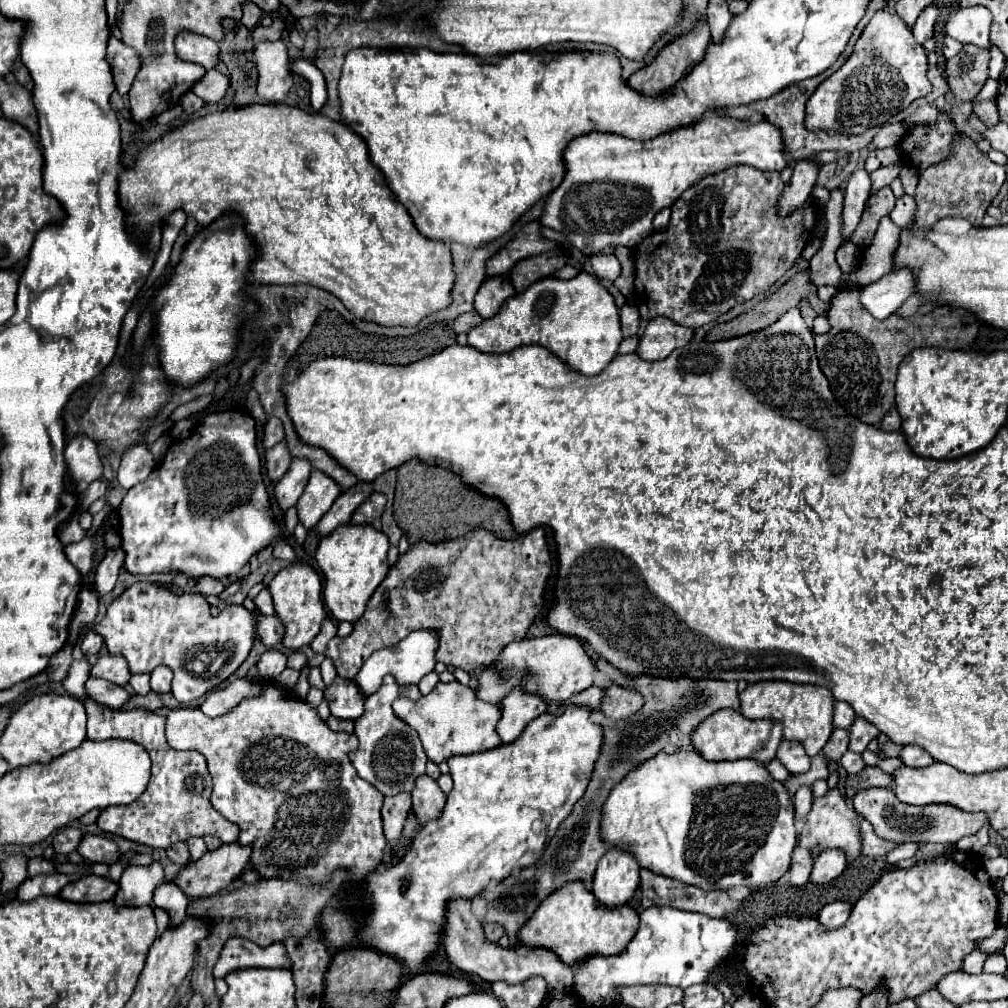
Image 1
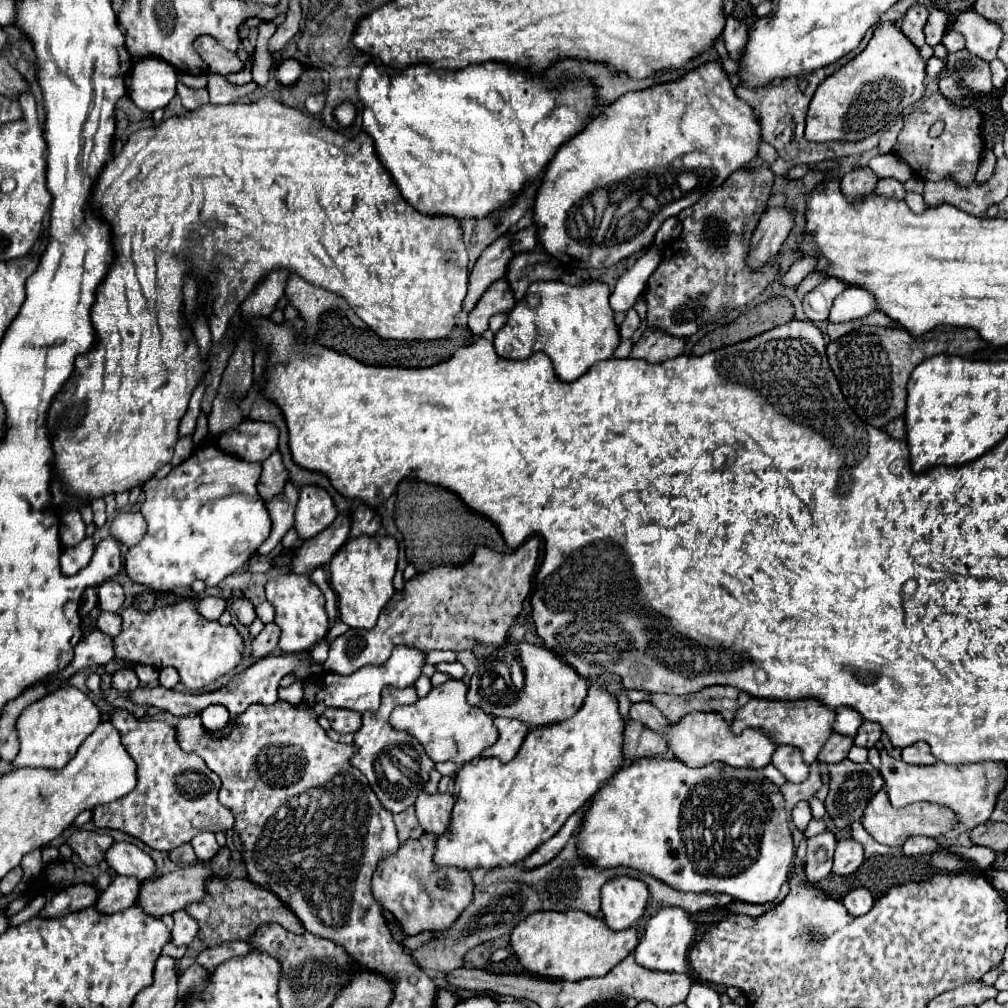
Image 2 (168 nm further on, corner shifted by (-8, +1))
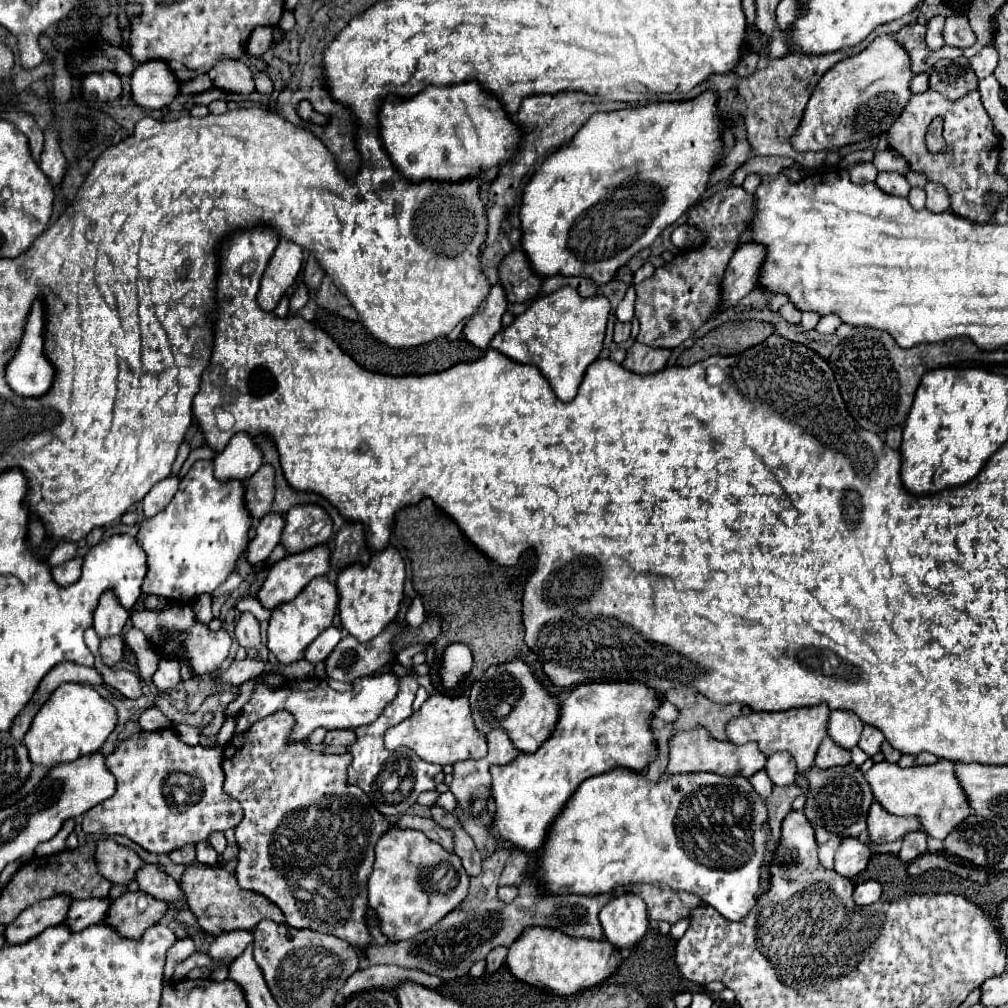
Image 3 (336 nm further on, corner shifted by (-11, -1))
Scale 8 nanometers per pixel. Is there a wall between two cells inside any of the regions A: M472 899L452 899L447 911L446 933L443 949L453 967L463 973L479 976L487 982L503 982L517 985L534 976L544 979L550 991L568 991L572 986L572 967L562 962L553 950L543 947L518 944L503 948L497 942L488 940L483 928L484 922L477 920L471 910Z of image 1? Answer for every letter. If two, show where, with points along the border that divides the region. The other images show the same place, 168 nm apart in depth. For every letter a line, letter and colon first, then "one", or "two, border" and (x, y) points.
A: one

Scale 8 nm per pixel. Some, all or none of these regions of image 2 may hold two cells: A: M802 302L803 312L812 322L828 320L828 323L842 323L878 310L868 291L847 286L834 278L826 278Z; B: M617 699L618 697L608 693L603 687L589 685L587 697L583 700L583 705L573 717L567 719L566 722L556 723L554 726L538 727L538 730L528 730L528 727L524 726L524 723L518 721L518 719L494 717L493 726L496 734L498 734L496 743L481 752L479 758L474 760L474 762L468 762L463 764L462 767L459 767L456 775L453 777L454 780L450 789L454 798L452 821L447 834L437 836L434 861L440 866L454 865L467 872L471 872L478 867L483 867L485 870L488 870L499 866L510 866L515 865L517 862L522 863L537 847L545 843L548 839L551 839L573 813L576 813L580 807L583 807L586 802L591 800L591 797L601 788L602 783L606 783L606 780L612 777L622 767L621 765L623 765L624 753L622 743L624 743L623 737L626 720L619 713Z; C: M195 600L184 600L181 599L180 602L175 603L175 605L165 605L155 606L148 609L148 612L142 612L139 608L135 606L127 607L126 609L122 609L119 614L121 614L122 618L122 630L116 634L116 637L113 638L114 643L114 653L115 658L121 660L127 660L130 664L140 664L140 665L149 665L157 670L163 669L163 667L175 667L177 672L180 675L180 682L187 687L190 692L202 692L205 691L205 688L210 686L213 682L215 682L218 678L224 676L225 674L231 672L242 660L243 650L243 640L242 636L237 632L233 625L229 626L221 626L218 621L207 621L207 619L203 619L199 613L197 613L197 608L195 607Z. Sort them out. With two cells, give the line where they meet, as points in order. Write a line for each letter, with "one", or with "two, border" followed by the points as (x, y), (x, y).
A: two, border (847, 288), (832, 301), (827, 315), (828, 319)
B: two, border (529, 730), (524, 736), (518, 751), (508, 761), (503, 762), (496, 757), (479, 758)
C: one

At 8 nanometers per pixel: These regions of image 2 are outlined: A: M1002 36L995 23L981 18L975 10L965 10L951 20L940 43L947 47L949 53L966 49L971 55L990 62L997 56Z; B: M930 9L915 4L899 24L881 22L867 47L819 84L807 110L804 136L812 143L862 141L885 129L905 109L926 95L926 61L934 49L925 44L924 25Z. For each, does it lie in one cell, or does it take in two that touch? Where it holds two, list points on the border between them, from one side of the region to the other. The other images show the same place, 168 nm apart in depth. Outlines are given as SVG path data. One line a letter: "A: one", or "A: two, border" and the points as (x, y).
A: two, border (953, 20), (953, 26), (963, 35), (966, 48)
B: two, border (899, 24), (902, 34), (915, 47), (925, 62)

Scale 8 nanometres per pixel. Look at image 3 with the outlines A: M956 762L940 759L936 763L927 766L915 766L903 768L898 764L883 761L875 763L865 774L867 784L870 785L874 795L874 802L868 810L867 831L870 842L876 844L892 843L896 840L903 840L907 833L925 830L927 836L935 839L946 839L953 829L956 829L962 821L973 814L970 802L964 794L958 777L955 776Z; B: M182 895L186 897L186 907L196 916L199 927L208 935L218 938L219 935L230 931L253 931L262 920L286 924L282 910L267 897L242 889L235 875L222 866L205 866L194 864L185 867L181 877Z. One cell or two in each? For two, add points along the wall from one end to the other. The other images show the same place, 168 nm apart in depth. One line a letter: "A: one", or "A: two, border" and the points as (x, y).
A: two, border (874, 800), (887, 812), (894, 815), (915, 815), (923, 829)
B: one

